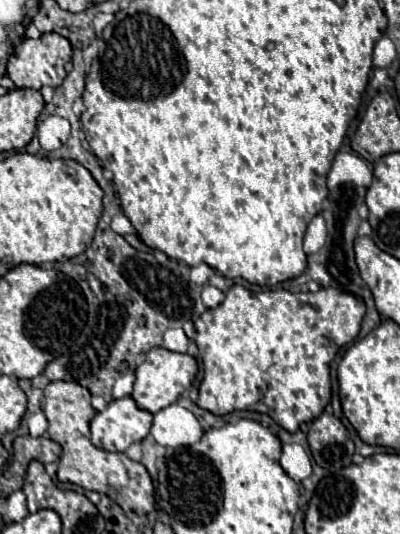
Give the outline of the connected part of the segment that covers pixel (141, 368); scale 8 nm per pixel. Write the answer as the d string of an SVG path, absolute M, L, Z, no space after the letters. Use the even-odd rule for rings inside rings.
M154 347L144 355L144 361L136 367L136 381L134 381L134 391L132 399L136 405L148 413L158 413L160 409L172 405L178 401L180 393L190 389L194 377L198 371L198 363L192 355L188 353L172 353L162 347Z

